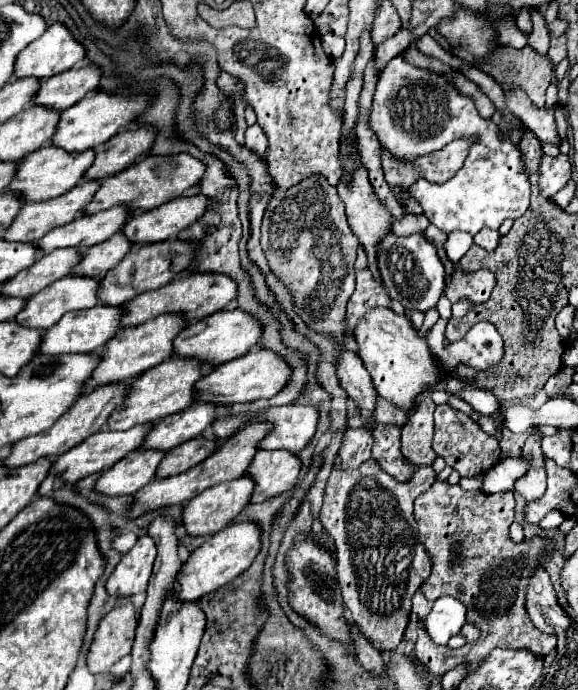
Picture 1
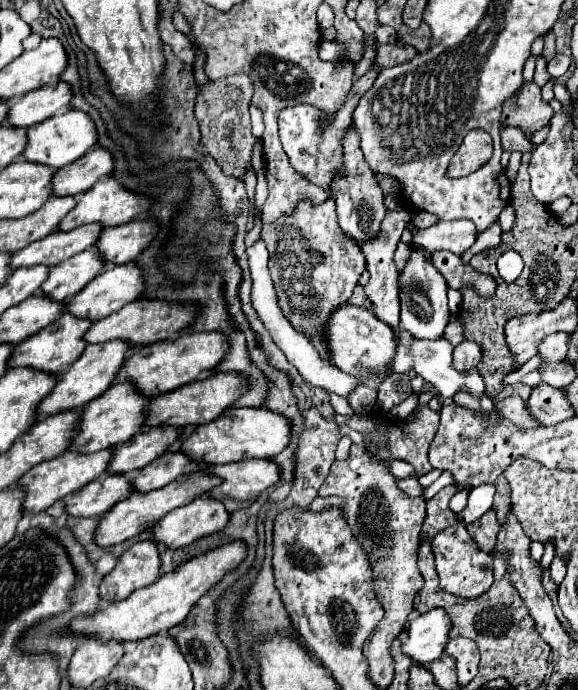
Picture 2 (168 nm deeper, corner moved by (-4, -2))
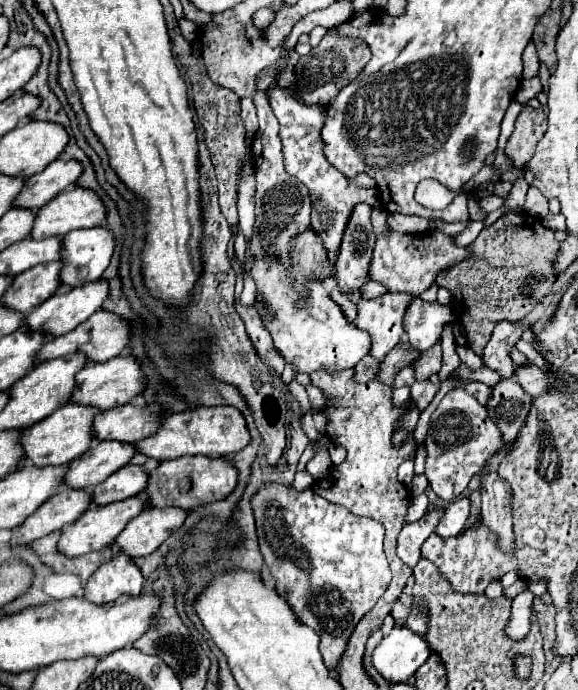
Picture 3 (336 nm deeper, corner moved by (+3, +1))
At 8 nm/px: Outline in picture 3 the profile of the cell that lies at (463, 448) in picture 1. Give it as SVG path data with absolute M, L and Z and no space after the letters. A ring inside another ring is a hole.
M451 390L431 416L425 446L425 476L431 488L439 498L453 500L461 496L473 476L481 474L481 470L485 470L495 456L507 452L511 444L501 440L501 430L497 430L495 422L489 418L489 412L477 402L477 398L469 396L465 390Z

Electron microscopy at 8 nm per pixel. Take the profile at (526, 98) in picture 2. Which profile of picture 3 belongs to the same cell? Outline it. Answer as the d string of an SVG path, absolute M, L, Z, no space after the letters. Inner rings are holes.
M525 104L521 114L517 116L515 130L505 146L507 156L513 158L517 168L523 168L529 162L545 130L547 130L547 108L531 108L529 104Z

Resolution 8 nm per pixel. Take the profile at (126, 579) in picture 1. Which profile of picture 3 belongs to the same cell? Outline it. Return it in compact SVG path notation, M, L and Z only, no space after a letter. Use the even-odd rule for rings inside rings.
M121 550L87 580L85 584L85 598L95 604L113 602L121 594L137 596L143 588L143 574L141 568L129 558L121 554Z

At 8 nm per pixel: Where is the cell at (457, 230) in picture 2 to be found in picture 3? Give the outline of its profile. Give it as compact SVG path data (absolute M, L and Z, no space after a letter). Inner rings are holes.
M471 220L471 222L469 222L469 226L467 226L463 232L459 232L459 234L455 234L455 236L451 236L451 238L453 238L455 246L465 248L465 246L469 246L469 244L479 236L479 232L481 232L483 228L485 228L485 226L483 226L483 222Z

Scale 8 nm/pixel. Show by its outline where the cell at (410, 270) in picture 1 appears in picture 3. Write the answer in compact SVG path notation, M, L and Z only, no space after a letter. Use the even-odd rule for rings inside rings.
M419 296L411 300L405 312L405 334L413 348L427 350L431 348L441 334L441 328L451 320L451 308L441 306L439 302L425 302Z

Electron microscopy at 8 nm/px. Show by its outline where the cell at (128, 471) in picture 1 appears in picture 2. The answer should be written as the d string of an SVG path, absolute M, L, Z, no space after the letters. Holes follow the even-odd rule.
M98 477L86 487L82 487L66 505L64 513L72 517L96 517L104 515L116 501L132 493L130 481L126 477Z

